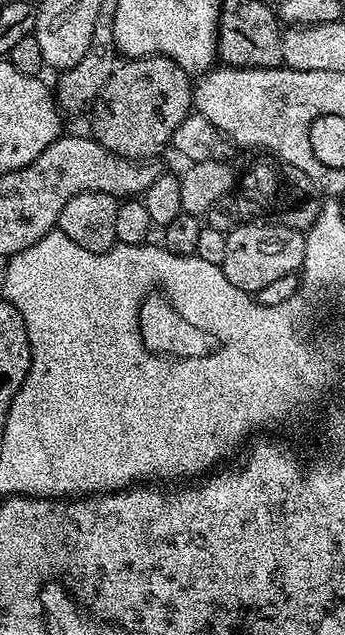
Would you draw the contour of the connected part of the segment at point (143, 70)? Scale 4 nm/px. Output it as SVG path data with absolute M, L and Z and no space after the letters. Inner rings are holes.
M159 54L122 60L92 103L92 136L117 158L154 160L165 146L173 143L176 128L184 124L193 104L192 75L180 68L176 60Z

